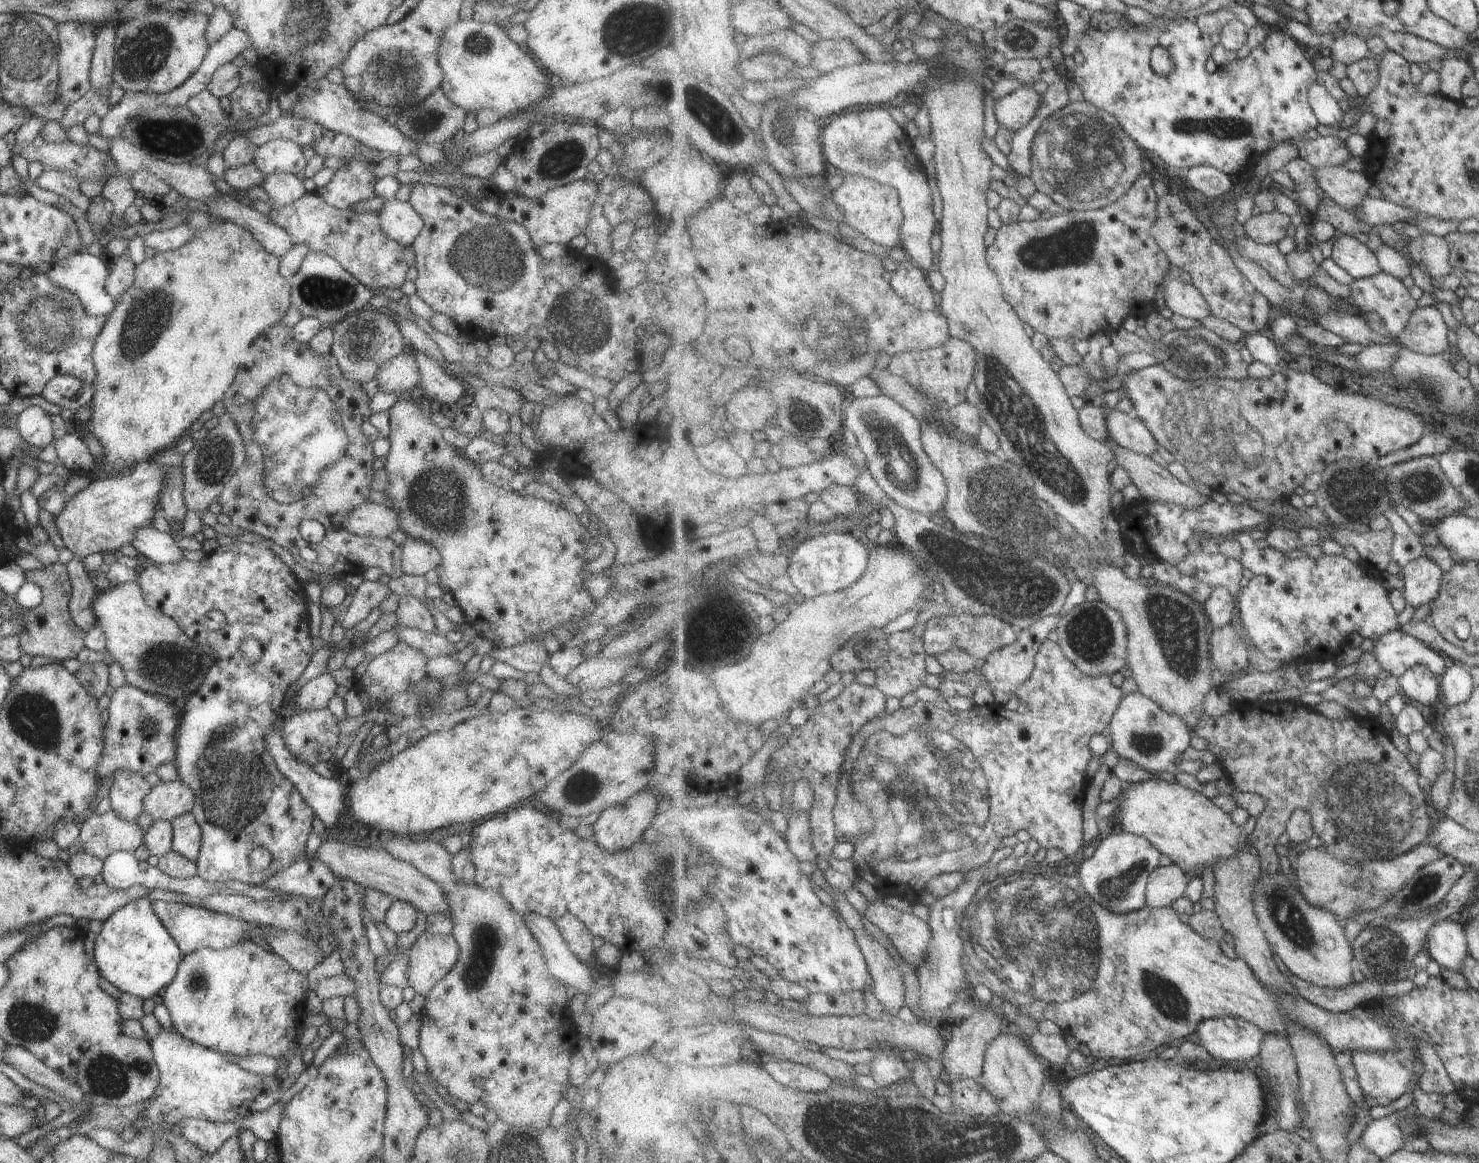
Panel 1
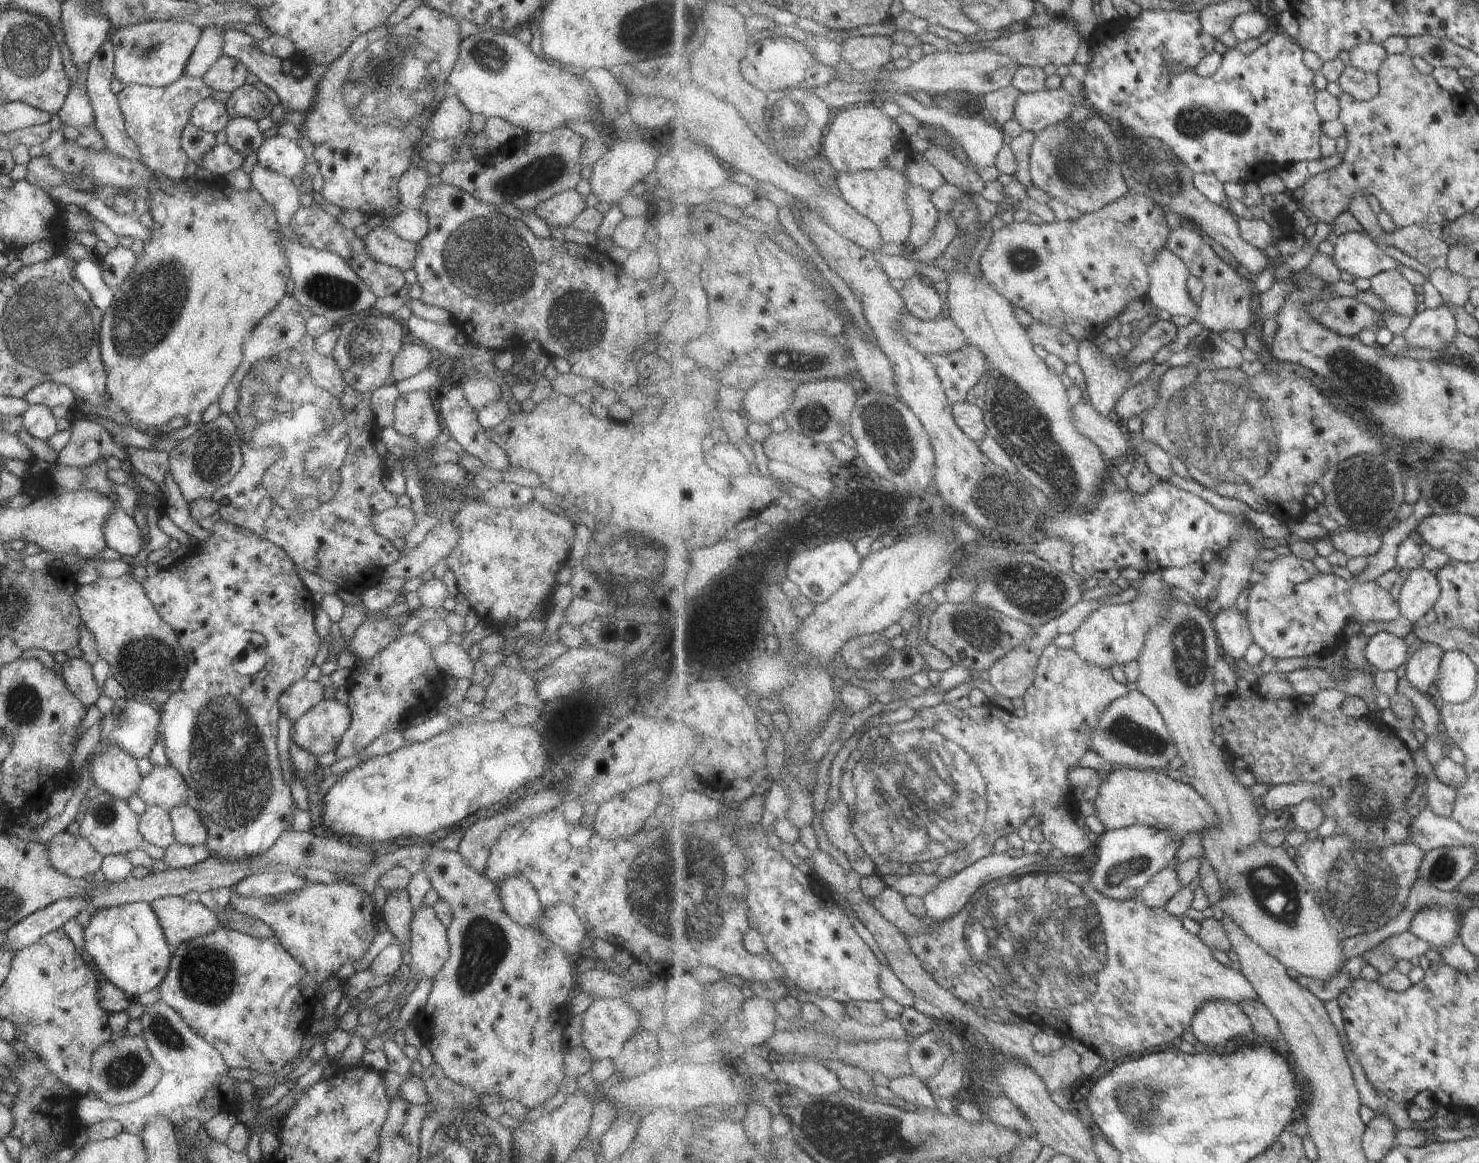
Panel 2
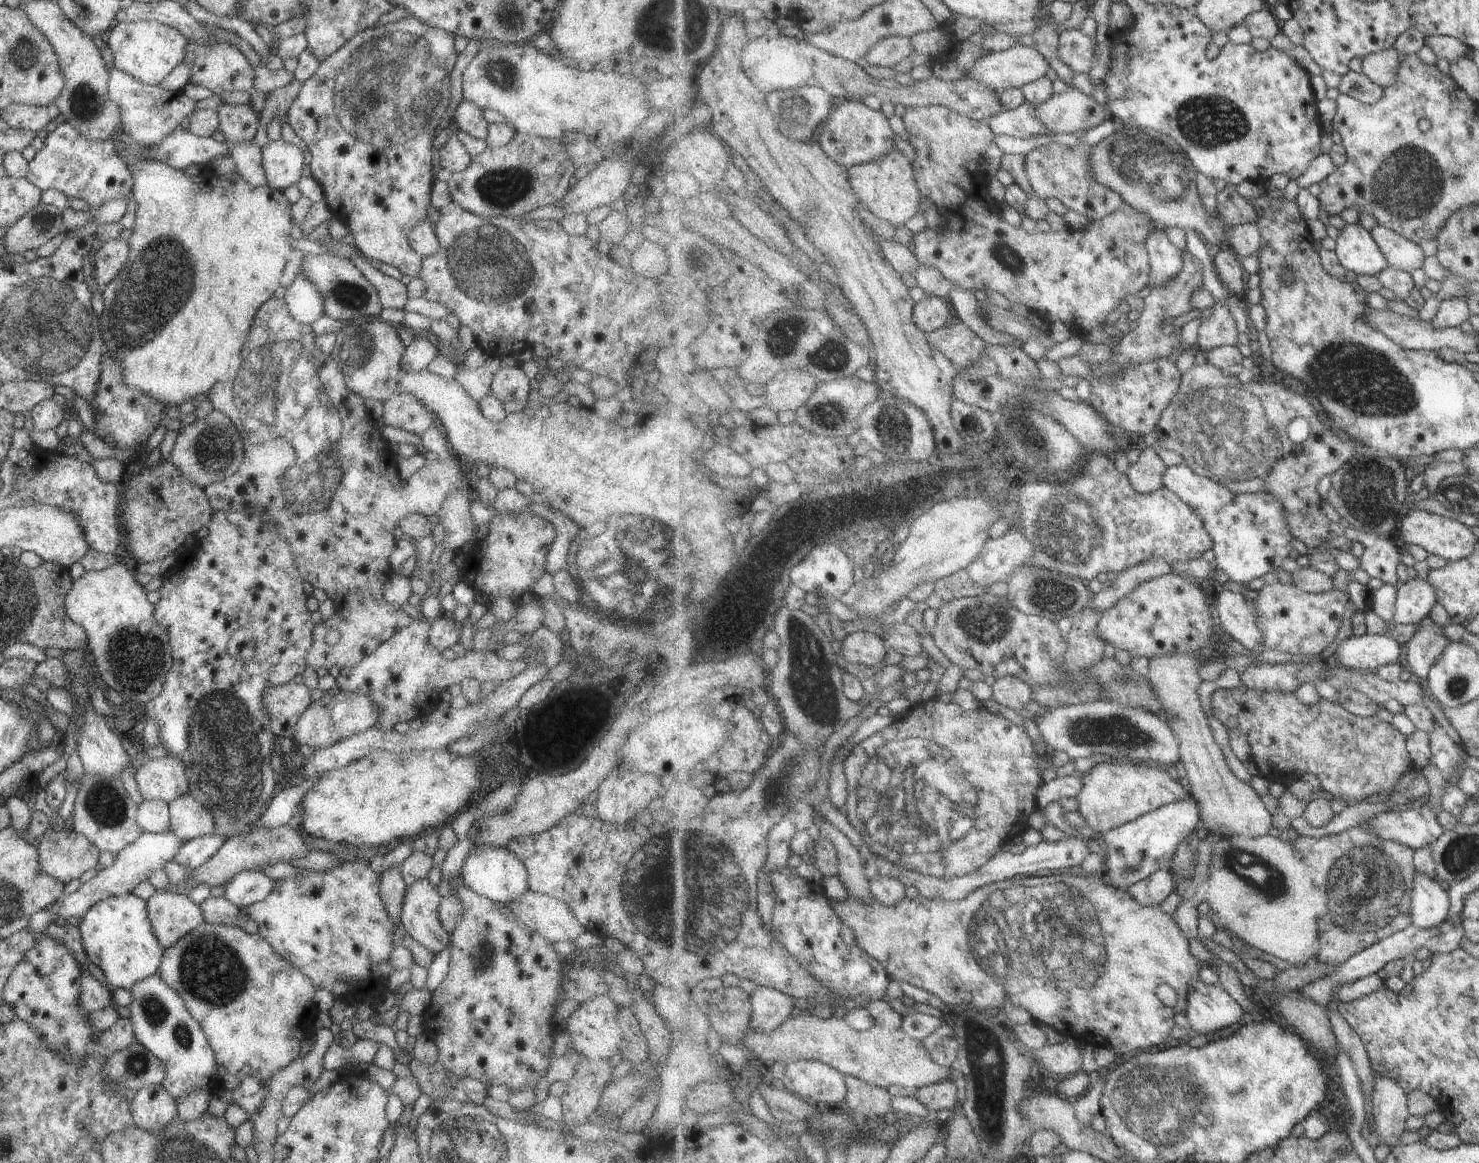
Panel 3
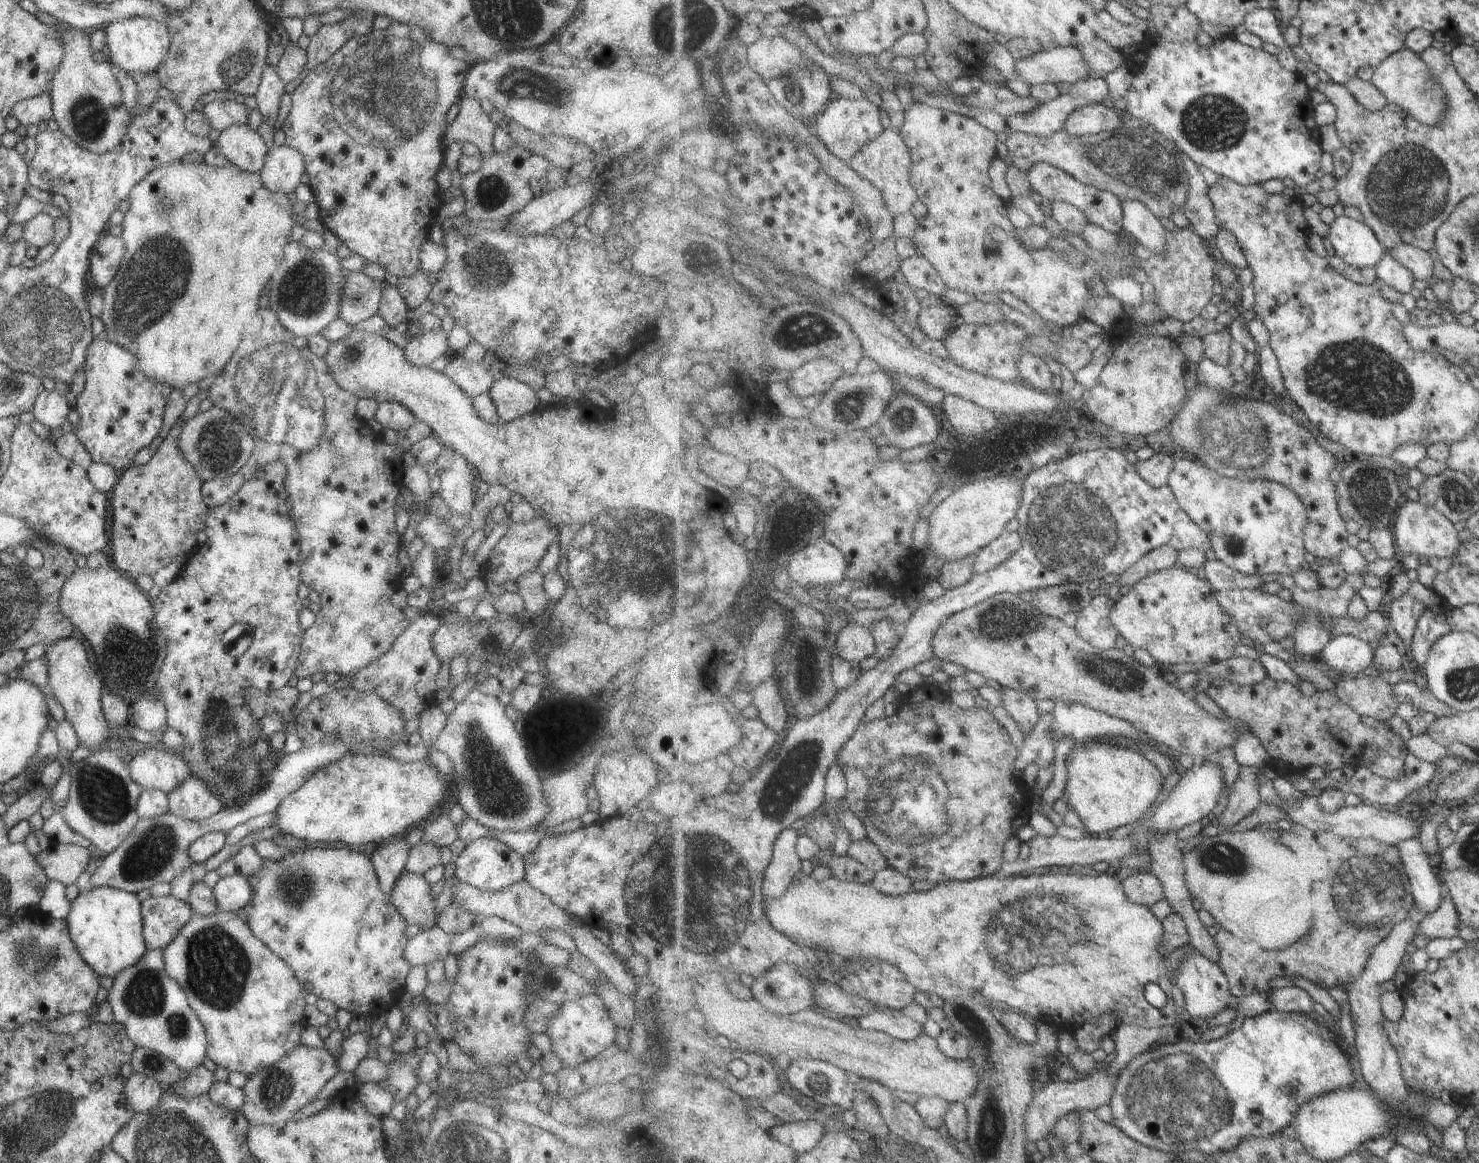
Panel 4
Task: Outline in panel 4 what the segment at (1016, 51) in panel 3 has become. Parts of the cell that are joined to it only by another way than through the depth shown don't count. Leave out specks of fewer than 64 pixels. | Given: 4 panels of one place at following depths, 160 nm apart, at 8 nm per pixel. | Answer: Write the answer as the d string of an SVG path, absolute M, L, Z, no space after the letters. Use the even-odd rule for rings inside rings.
M1058 47L1036 52L1022 60L1015 59L1015 69L1018 79L1032 86L1044 83L1070 85L1094 77L1090 62L1086 62L1086 56L1078 47Z

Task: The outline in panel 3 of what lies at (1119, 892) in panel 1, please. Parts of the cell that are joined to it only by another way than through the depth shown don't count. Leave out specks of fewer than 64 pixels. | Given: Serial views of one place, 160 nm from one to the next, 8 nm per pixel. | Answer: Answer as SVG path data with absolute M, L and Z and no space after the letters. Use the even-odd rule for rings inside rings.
M1194 797L1162 806L1161 809L1143 814L1134 822L1103 834L1107 843L1107 856L1105 857L1105 876L1110 884L1118 889L1128 891L1137 882L1150 878L1159 870L1172 870L1179 846L1204 822L1201 804Z

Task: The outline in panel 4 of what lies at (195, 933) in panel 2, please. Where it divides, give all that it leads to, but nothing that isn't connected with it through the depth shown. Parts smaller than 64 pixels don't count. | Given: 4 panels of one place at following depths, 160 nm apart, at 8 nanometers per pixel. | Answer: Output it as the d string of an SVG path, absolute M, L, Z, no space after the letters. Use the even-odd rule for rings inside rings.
M151 895L141 902L146 948L163 950L176 938L180 928L192 918L192 906L187 901L168 896Z

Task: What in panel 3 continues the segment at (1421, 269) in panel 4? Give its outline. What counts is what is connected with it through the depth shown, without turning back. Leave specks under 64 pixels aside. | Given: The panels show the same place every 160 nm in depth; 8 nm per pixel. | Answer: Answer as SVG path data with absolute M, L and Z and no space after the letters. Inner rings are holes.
M1380 224L1373 227L1371 233L1378 241L1392 266L1409 273L1424 268L1427 254L1418 244L1418 240L1410 240Z

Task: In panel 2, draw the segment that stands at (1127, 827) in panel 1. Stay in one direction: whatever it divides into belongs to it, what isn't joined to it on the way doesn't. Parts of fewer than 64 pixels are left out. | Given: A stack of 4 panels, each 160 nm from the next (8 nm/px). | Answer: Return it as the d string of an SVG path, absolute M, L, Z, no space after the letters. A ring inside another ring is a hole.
M1115 767L1098 788L1098 793L1099 795L1094 801L1097 808L1096 813L1108 831L1136 825L1152 825L1159 829L1170 829L1184 840L1188 834L1199 832L1198 834L1202 835L1205 830L1220 822L1215 808L1200 792L1191 784L1174 780L1165 770Z

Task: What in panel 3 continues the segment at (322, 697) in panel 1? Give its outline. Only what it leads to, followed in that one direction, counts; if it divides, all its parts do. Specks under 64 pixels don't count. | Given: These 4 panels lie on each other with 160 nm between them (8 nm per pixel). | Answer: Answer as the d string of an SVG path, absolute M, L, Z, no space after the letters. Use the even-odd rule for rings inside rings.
M293 680L262 691L262 702L270 717L270 726L278 737L291 737L303 710L311 703L310 692L303 683Z

